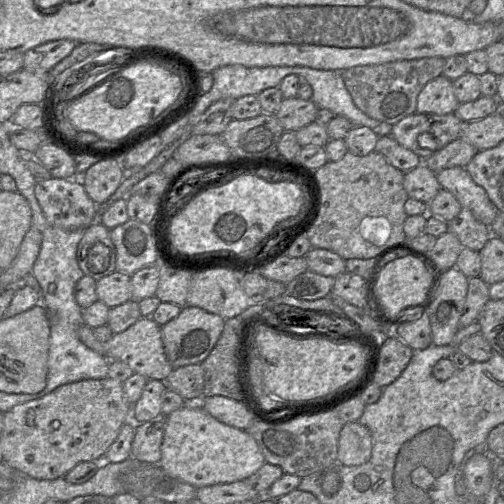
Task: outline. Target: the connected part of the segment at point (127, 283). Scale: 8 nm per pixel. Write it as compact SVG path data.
M114 271L97 280L96 294L98 300L109 308L125 303L132 299L131 276Z

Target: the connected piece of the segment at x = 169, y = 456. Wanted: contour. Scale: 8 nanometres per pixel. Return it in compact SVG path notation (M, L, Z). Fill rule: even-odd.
M185 403L164 417L164 423L159 466L195 488L244 480L265 463L258 443L246 430L217 420L200 405Z

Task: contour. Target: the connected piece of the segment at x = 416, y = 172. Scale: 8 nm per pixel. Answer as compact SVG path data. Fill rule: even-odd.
M423 163L405 173L404 188L409 198L426 204L429 204L442 189L436 173Z

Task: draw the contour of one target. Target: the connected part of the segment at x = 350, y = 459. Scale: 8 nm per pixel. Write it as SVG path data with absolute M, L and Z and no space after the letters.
M359 421L345 423L339 433L337 463L359 466L370 459L371 453L372 436L367 427Z

